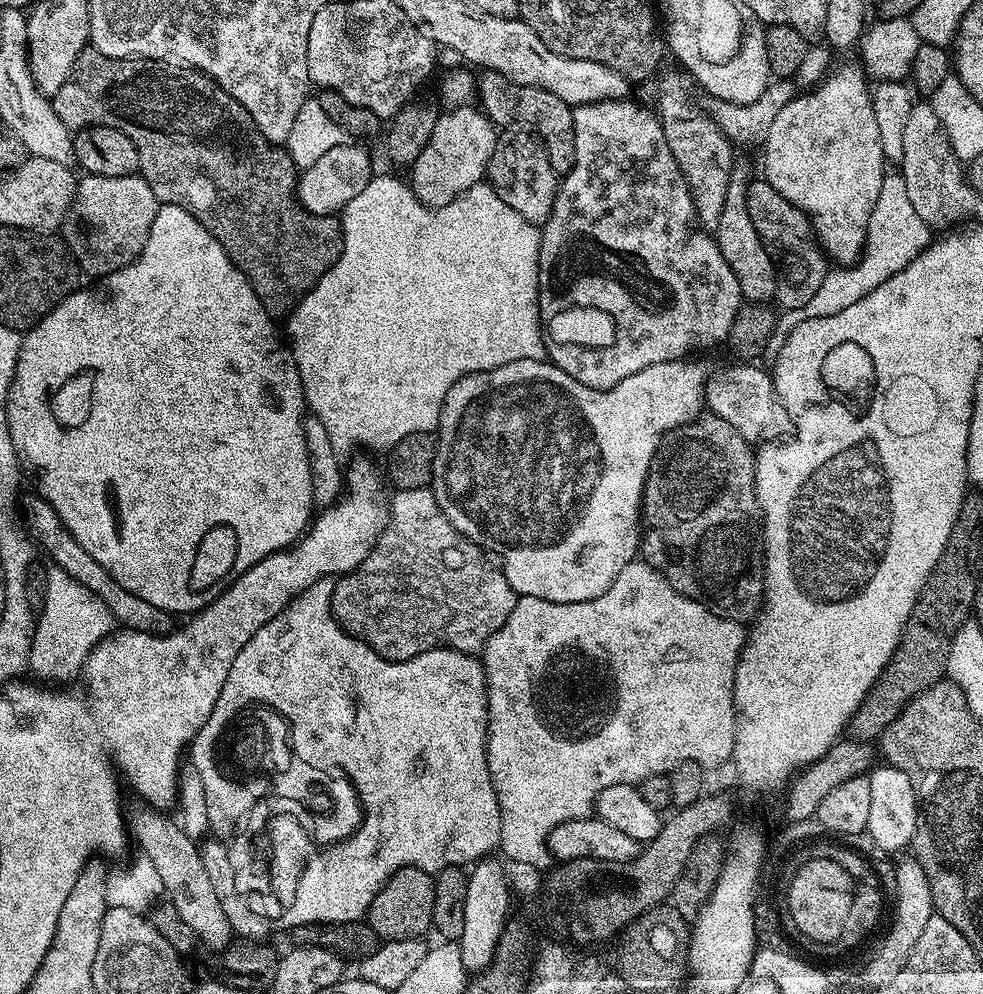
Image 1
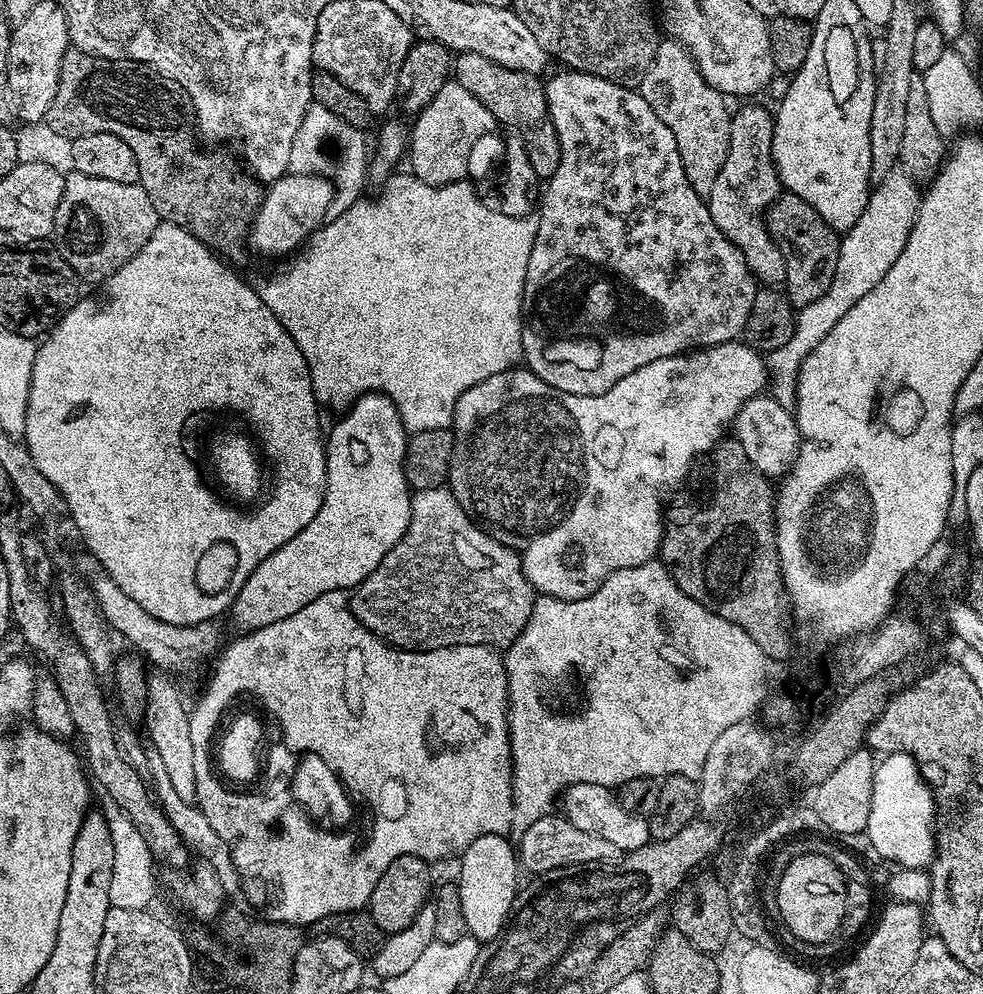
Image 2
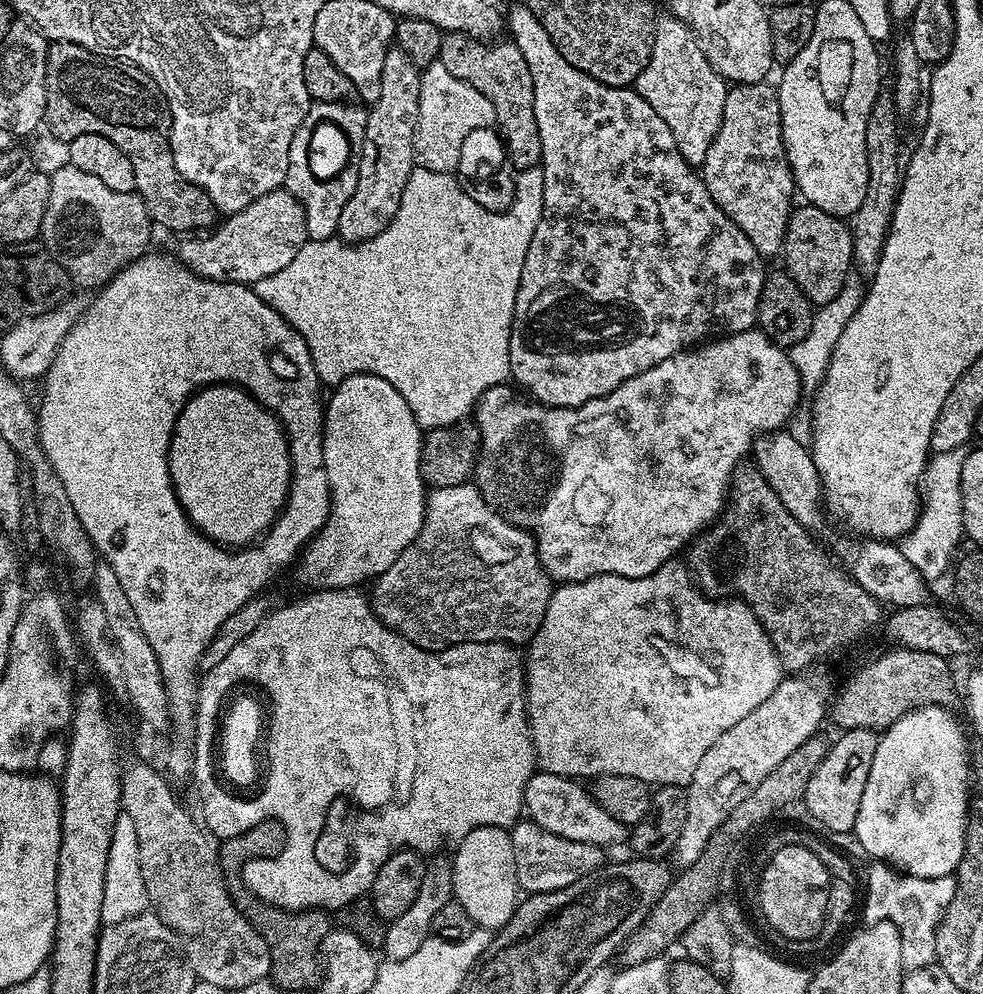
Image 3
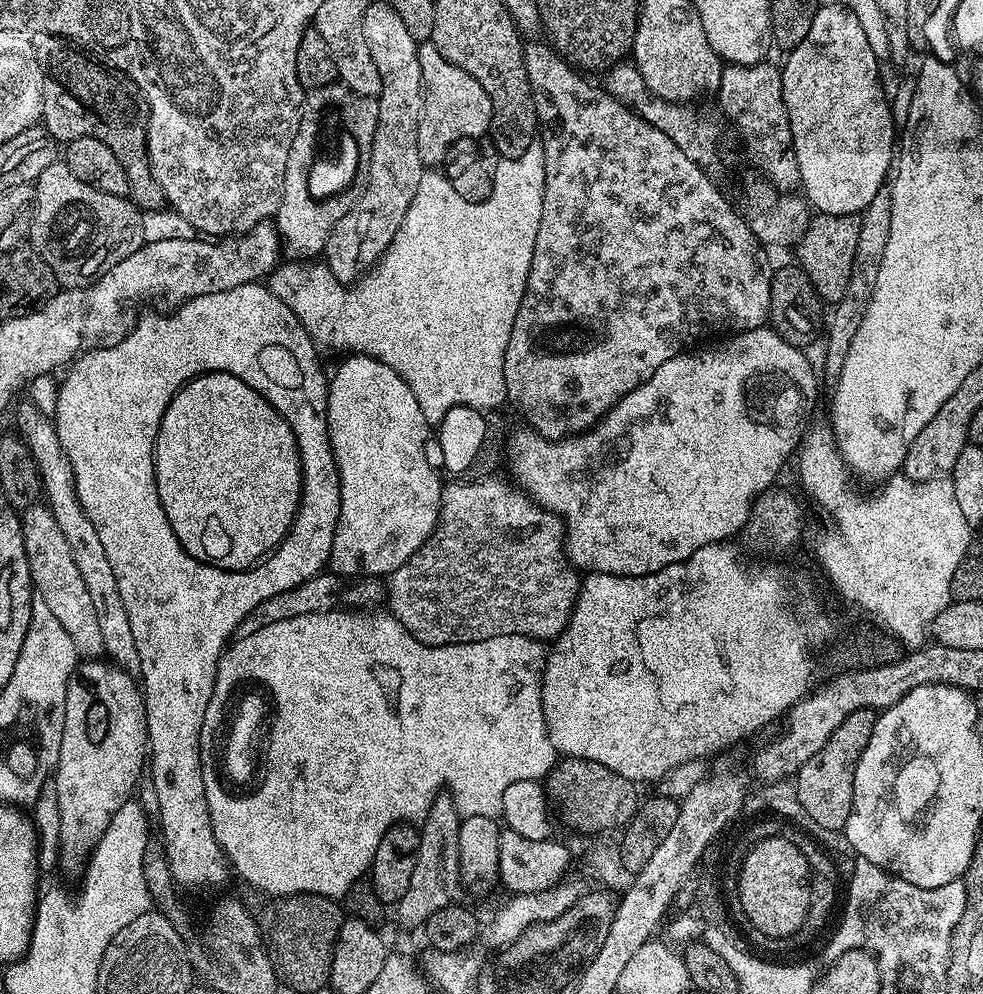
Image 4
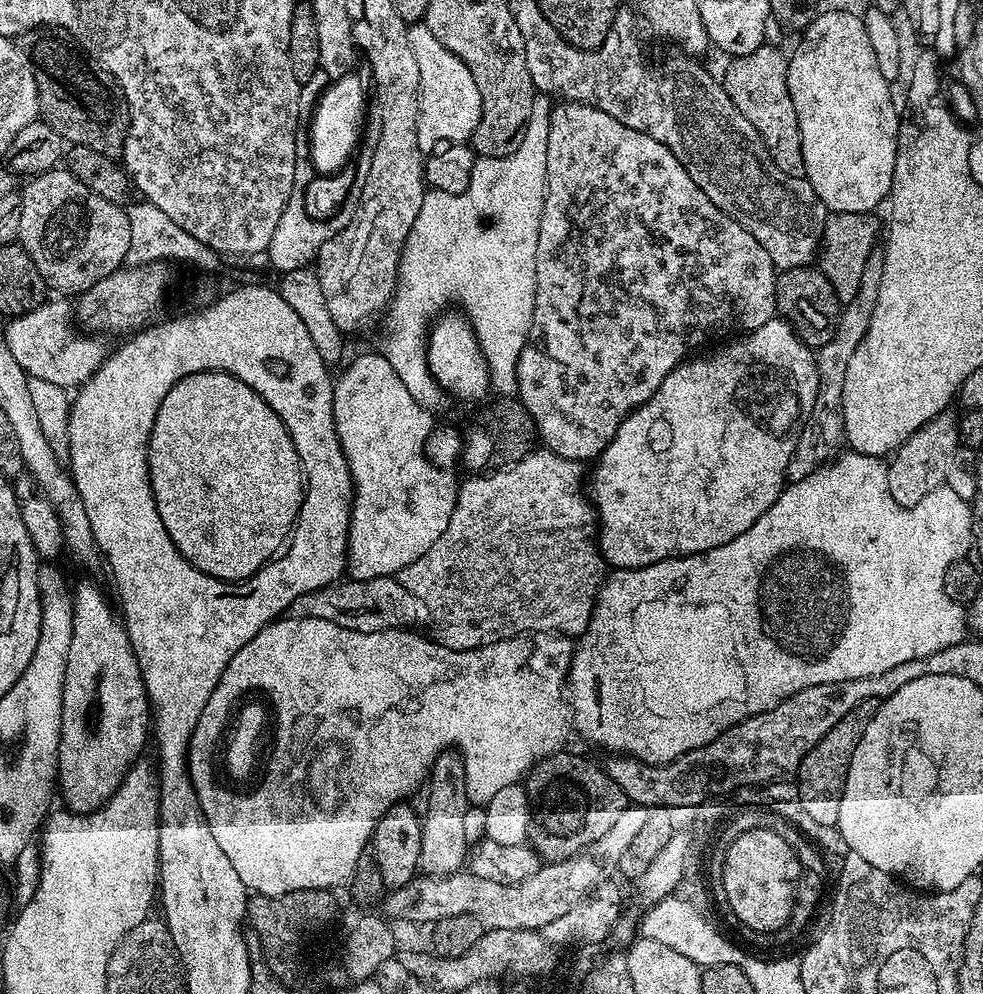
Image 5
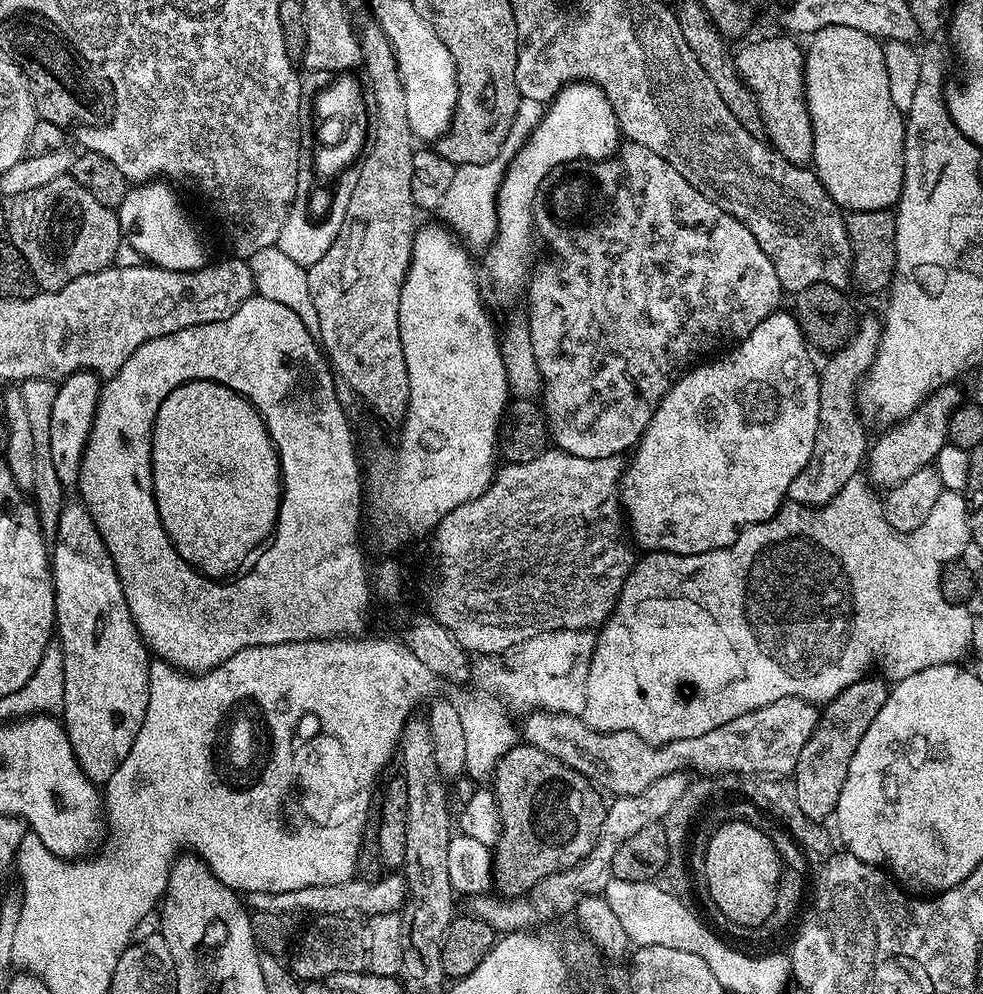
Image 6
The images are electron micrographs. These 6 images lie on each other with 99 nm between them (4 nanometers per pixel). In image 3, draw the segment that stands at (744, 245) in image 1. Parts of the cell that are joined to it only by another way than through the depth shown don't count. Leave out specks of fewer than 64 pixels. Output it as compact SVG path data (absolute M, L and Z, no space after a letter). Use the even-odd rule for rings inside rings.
M768 82L758 84L732 84L726 94L726 106L722 110L722 126L706 150L702 165L702 175L710 198L736 223L738 230L754 242L754 250L765 258L779 257L784 247L784 235L788 217L794 211L792 196L797 195L796 179L792 177L792 167L784 149L782 138L782 114L780 113L780 93Z

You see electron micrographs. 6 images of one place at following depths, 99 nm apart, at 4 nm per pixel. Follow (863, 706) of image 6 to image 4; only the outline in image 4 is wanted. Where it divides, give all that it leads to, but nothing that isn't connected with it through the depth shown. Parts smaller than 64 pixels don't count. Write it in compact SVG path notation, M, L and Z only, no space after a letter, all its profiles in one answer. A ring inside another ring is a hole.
M874 708L854 710L854 714L850 714L850 718L846 718L846 722L842 722L842 726L834 730L834 734L830 734L826 746L822 746L822 750L818 750L814 758L810 758L796 771L794 783L798 802L802 802L806 814L810 814L810 818L814 818L814 822L818 822L822 830L843 833L850 818L852 799L858 790L856 767L878 732L876 716L878 712Z

